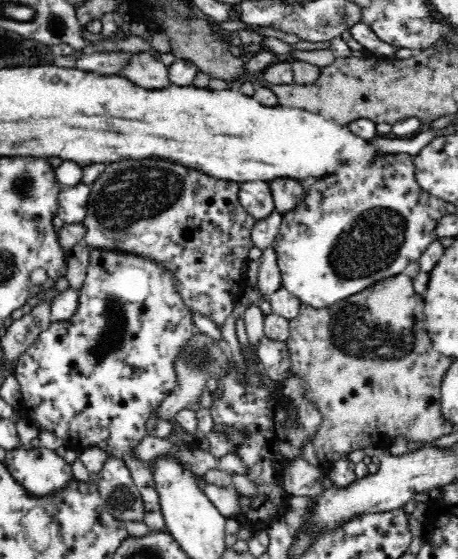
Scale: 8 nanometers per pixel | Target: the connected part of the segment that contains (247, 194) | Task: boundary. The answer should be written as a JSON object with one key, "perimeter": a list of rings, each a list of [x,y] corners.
{"perimeter":[[[264,181],[240,183],[239,200],[248,214],[256,220],[264,220],[275,209],[270,186]]]}

